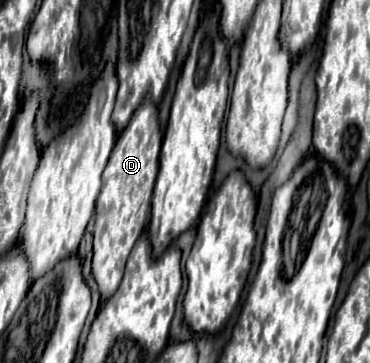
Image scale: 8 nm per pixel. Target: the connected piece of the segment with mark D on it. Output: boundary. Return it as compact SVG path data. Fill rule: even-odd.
M144 97L142 105L134 111L126 129L118 135L112 155L102 173L102 189L96 201L94 223L94 259L92 275L100 287L102 301L106 301L120 285L126 259L142 233L148 213L152 187L158 173L158 149L162 145L162 129L158 123L158 111L150 97Z

